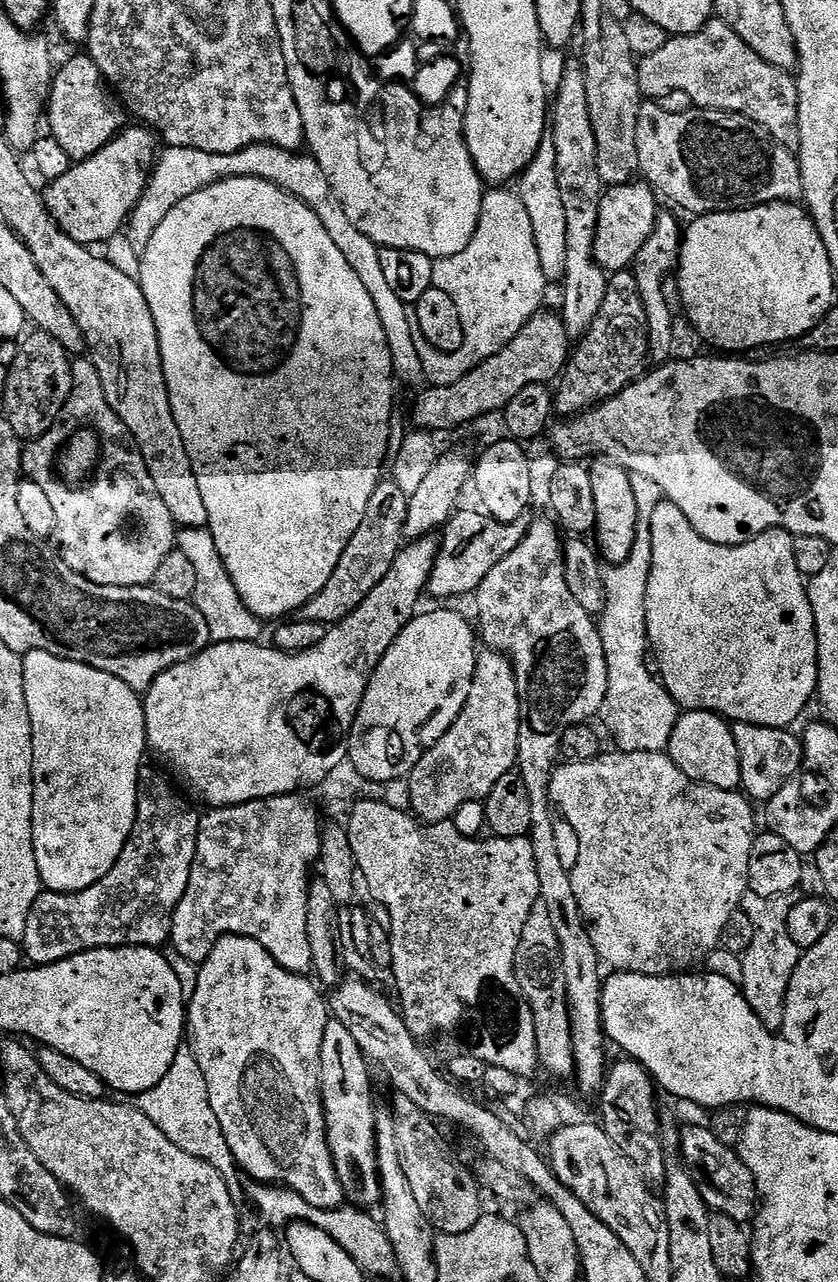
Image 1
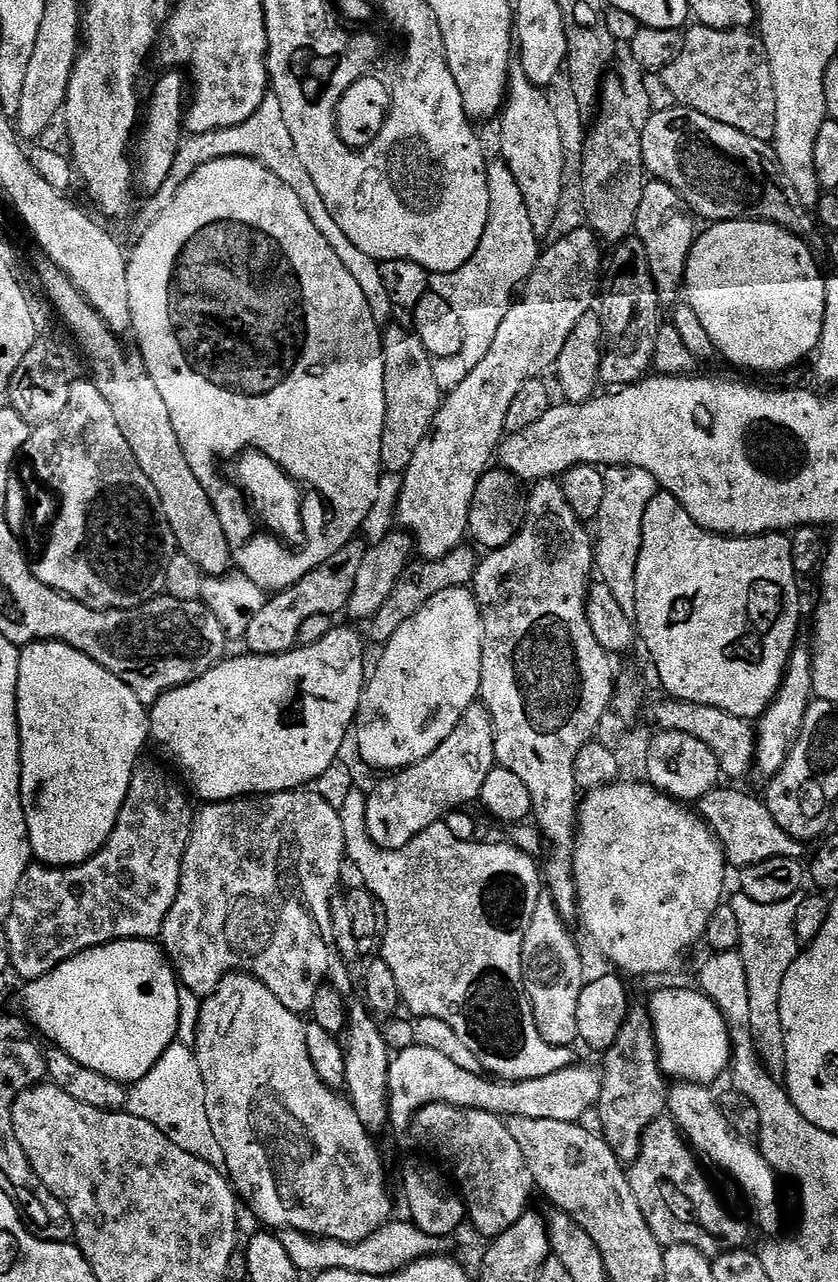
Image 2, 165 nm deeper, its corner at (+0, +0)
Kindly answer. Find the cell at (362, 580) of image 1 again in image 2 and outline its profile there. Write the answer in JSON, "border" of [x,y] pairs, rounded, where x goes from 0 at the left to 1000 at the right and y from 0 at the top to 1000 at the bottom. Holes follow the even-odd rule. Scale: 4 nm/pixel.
{"border":[[[421,421],[402,432],[395,433],[377,443],[368,447],[362,447],[356,455],[341,461],[328,463],[321,466],[308,479],[301,482],[298,488],[291,497],[291,502],[302,511],[323,512],[332,509],[347,508],[353,502],[356,490],[360,485],[376,479],[401,480],[414,473],[416,463],[425,446],[430,443],[436,425],[427,421]]]}

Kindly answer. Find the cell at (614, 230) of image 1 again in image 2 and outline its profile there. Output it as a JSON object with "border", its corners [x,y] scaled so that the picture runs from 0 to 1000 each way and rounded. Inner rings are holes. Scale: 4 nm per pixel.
{"border":[[[703,177],[685,179],[669,187],[658,188],[646,196],[644,201],[640,204],[640,211],[624,222],[623,230],[599,249],[580,279],[561,289],[549,301],[529,310],[529,314],[517,326],[511,339],[504,342],[502,346],[494,352],[494,357],[480,369],[479,385],[471,400],[471,408],[490,417],[500,433],[502,431],[506,437],[527,435],[555,424],[558,399],[563,394],[566,382],[574,371],[584,367],[604,339],[604,320],[609,320],[613,307],[618,307],[618,304],[623,304],[628,298],[646,296],[650,293],[648,290],[653,287],[655,289],[662,285],[666,276],[671,276],[671,270],[675,270],[675,264],[680,264],[680,257],[685,257],[690,248],[708,243],[708,235],[705,237],[704,235],[697,234],[697,222],[704,221],[706,215],[714,215],[715,212],[717,215],[716,193],[718,194],[717,188]]]}

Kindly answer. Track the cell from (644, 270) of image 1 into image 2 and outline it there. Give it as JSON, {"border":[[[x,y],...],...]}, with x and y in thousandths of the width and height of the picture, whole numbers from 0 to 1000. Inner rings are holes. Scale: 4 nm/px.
{"border":[[[782,139],[774,140],[768,145],[766,151],[766,161],[761,161],[761,170],[759,171],[758,186],[765,187],[771,192],[771,201],[776,204],[776,214],[783,221],[783,228],[789,235],[805,235],[813,230],[816,223],[816,211],[821,207],[821,202],[826,193],[831,191],[833,183],[832,169],[821,159],[811,154],[809,148],[804,148],[795,142]]]}

